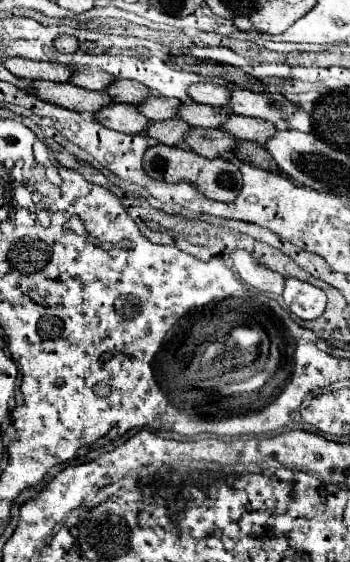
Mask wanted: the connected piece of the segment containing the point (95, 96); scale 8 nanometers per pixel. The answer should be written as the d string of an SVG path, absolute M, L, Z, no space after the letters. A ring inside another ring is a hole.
M34 80L34 96L58 104L76 112L98 112L102 106L108 106L112 100L104 92L84 90L70 82L50 82L50 80Z

